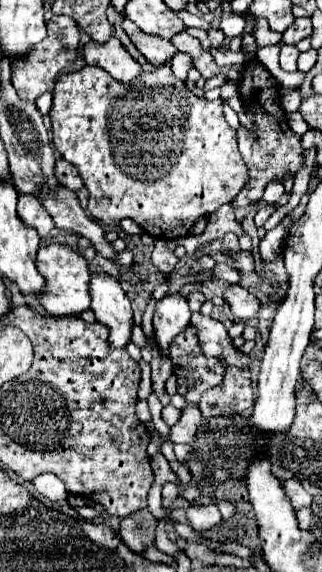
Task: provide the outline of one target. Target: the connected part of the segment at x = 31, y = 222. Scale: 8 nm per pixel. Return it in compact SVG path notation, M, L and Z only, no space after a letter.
M19 194L17 214L19 214L19 218L23 220L23 224L35 228L41 238L49 236L49 232L55 228L53 220L49 218L49 214L45 214L45 210L41 210L41 202L39 202L35 196Z

